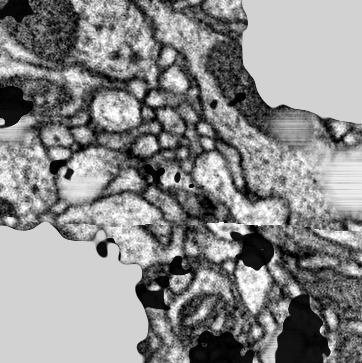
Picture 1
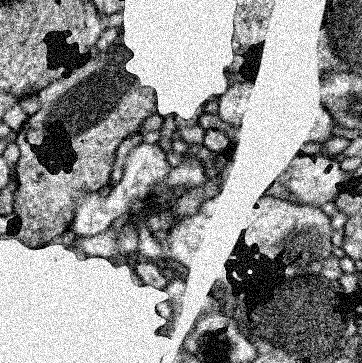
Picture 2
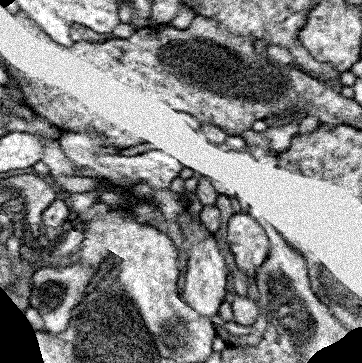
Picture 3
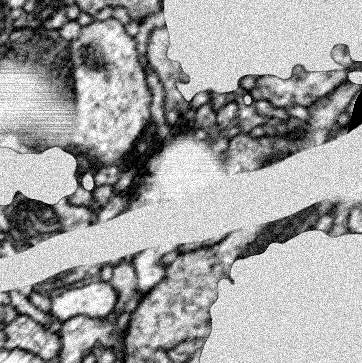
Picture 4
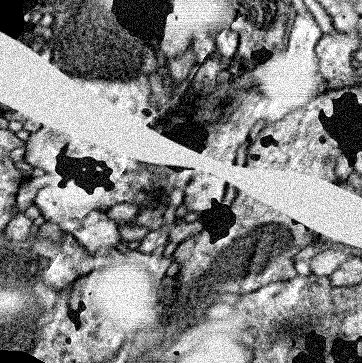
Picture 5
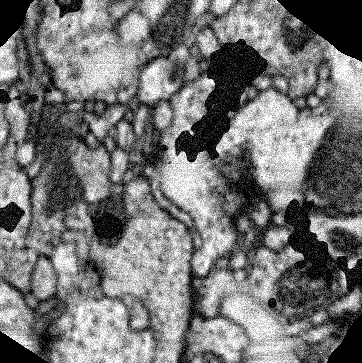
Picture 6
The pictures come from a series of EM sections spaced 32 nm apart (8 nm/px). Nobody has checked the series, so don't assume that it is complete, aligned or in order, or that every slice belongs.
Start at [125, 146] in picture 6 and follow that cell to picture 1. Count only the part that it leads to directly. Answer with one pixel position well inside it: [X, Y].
[171, 123]

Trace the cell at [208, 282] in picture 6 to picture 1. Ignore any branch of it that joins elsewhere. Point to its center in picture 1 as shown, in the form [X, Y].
[214, 251]

